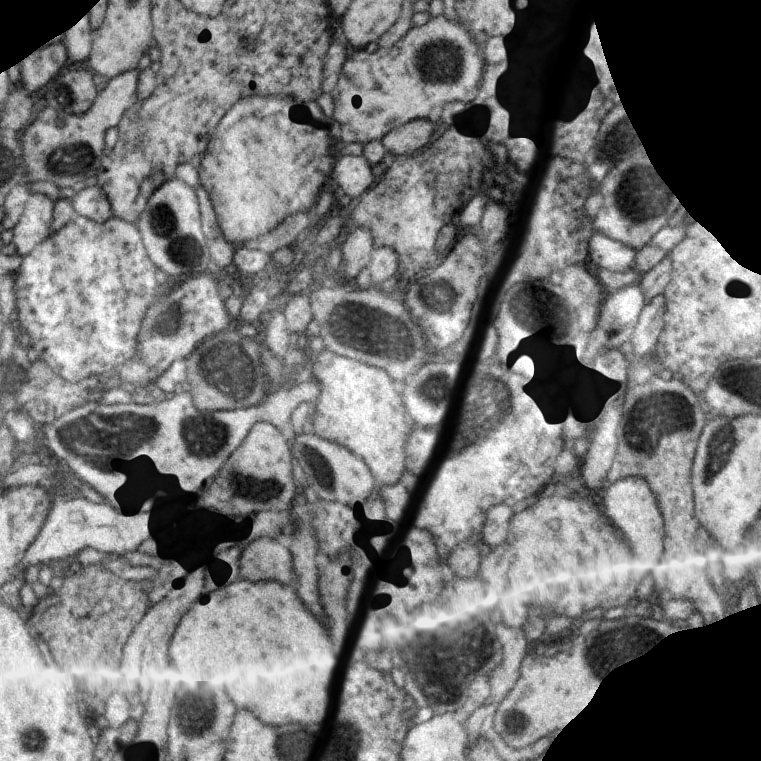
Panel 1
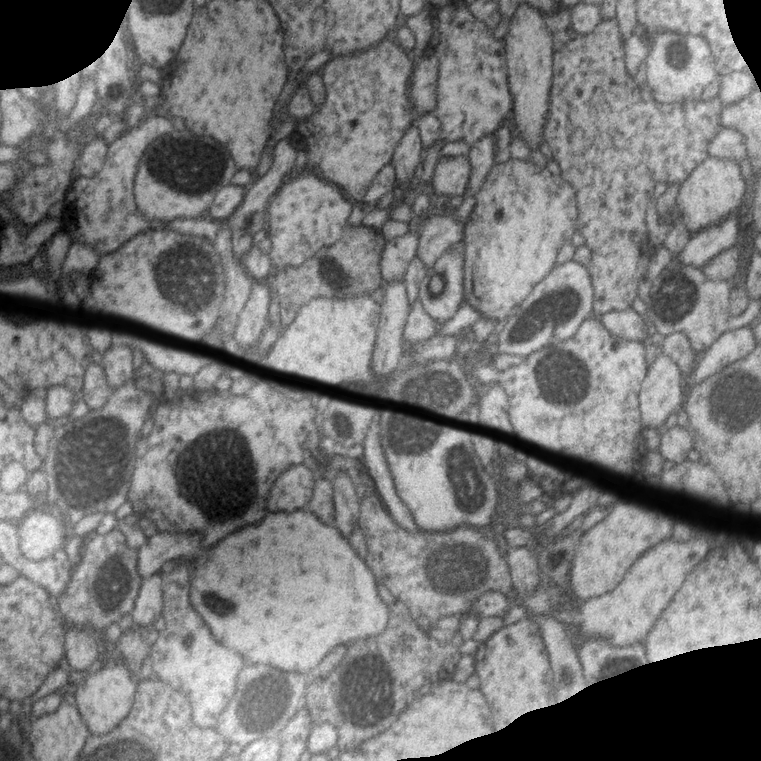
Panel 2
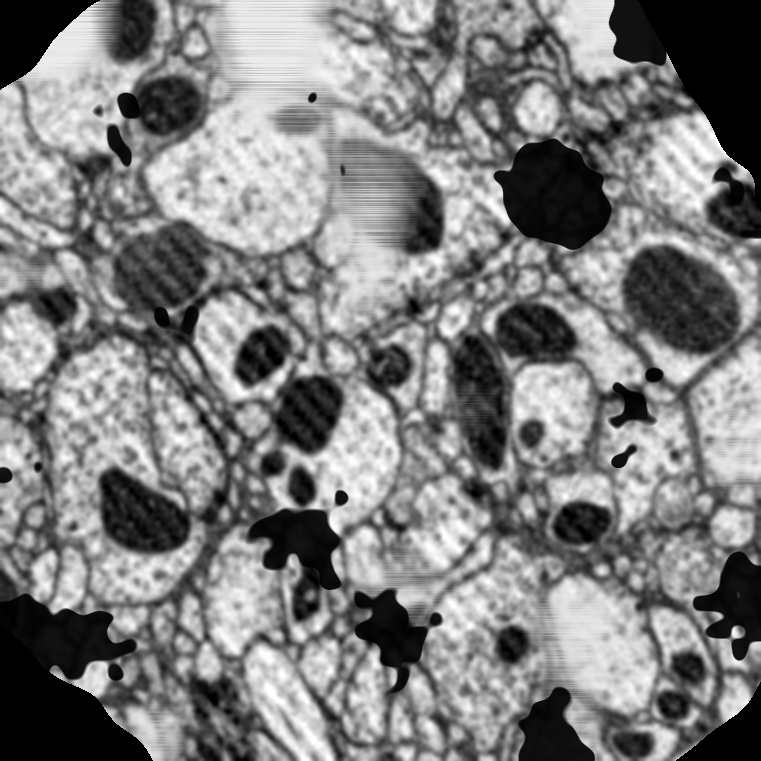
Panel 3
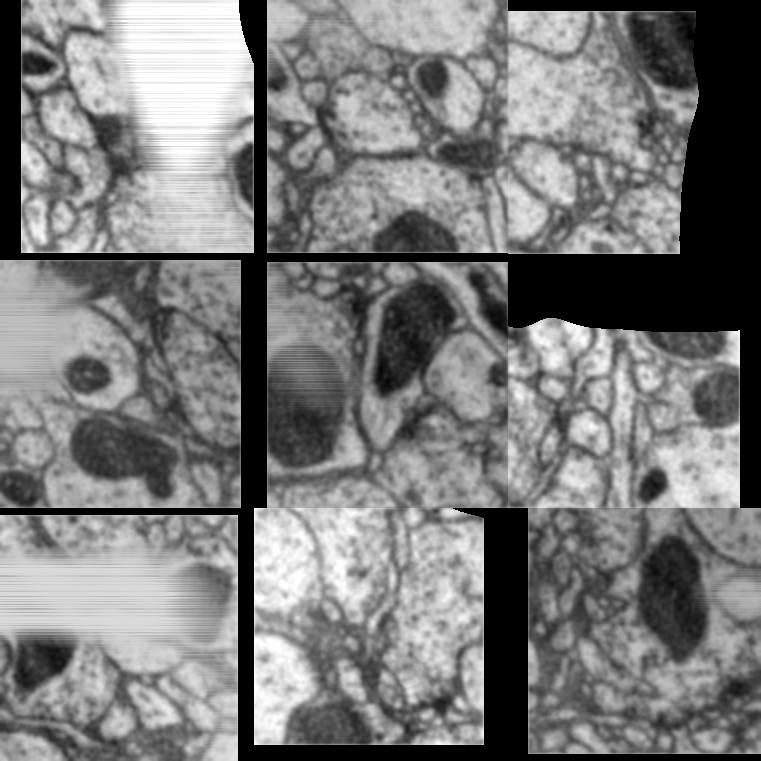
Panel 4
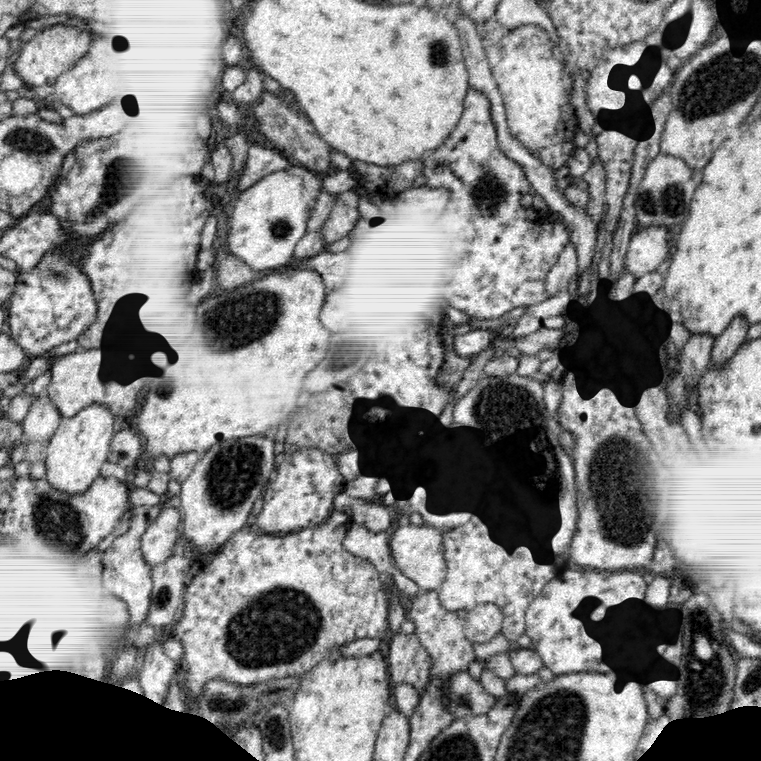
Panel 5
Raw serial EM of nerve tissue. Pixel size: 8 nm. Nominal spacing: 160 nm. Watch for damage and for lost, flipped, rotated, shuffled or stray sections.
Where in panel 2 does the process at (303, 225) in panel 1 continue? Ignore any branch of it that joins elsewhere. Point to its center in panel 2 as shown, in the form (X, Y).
(482, 154)

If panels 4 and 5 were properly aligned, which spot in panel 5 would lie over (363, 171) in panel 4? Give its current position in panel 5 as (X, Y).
(324, 538)

